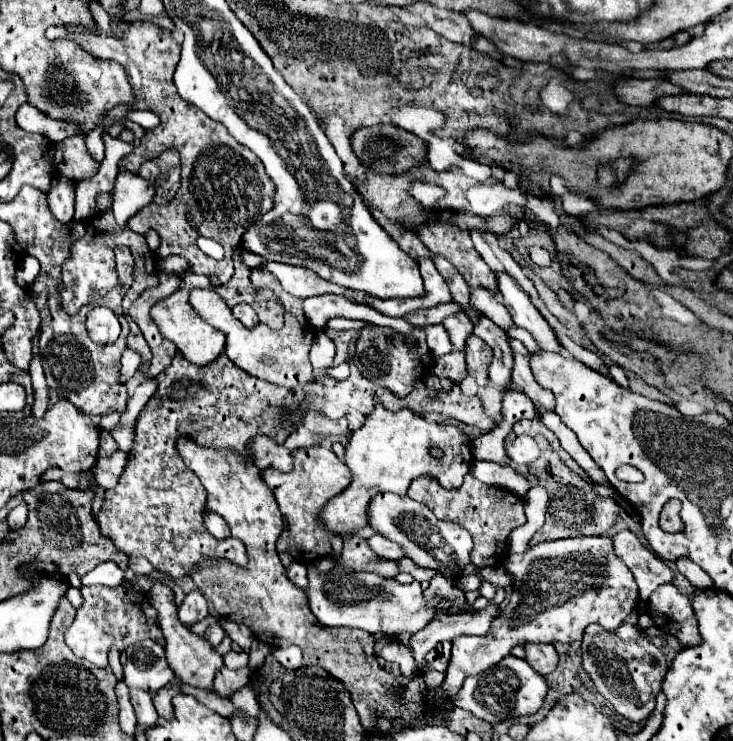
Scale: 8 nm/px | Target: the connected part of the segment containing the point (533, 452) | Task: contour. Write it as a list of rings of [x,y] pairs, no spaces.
[[[521,434],[511,444],[505,444],[505,450],[507,450],[509,458],[519,466],[529,466],[529,464],[537,462],[537,458],[541,456],[539,444],[535,442],[535,438],[531,438],[527,434]]]

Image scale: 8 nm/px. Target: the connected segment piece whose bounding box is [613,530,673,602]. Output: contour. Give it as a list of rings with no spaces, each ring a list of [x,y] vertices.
[[[631,530],[619,532],[617,536],[613,536],[613,542],[615,552],[619,552],[619,558],[623,558],[623,562],[631,568],[643,602],[649,600],[651,592],[657,586],[673,580],[671,568],[651,550],[647,550]]]

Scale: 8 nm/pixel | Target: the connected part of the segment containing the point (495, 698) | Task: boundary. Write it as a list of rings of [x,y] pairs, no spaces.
[[[507,656],[497,666],[477,674],[477,676],[469,676],[463,682],[461,690],[453,696],[453,704],[495,724],[505,718],[535,714],[541,708],[547,690],[549,690],[549,686],[547,686],[545,676],[531,670],[531,666],[523,658]]]

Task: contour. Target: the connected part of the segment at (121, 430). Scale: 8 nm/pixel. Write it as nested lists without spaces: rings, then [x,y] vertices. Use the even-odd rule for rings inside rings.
[[[117,424],[111,430],[111,436],[117,442],[117,446],[119,446],[121,452],[129,452],[131,450],[131,446],[133,446],[133,432],[135,432],[135,424],[131,424],[131,426]]]

